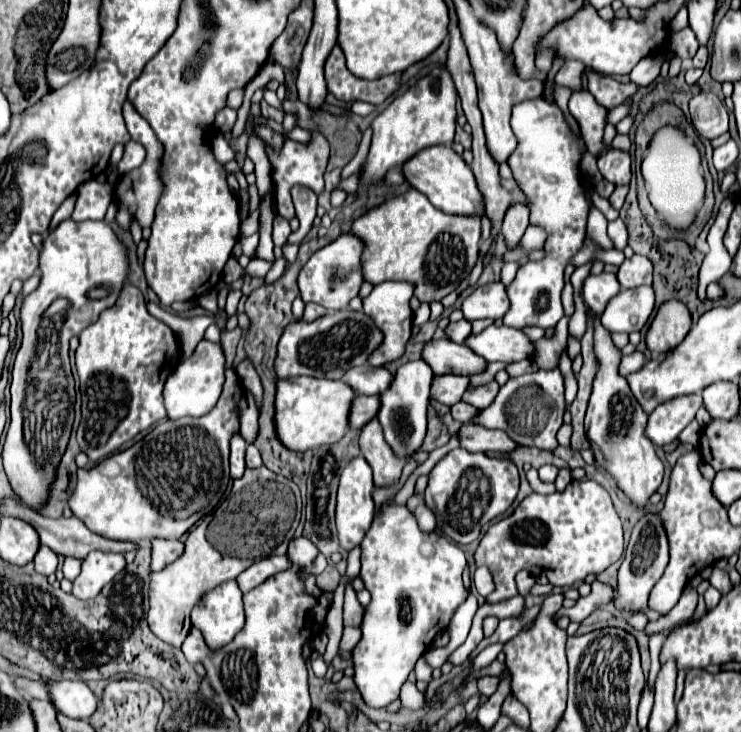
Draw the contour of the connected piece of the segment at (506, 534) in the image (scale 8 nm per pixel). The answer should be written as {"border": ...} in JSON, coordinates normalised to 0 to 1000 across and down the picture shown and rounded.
{"border":[[[772,656],[758,675],[710,678],[686,708],[664,716],[640,754],[640,768],[664,781],[669,806],[656,822],[669,825],[696,814],[694,787],[702,779],[737,784],[748,801],[775,801],[785,795],[791,784],[818,779],[839,754],[839,716],[823,675],[799,656]]]}

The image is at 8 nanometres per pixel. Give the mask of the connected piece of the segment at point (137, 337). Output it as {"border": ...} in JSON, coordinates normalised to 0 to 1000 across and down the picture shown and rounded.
{"border":[[[178,388],[167,391],[151,421],[111,451],[103,478],[103,505],[113,538],[105,607],[119,620],[121,637],[151,623],[184,593],[224,571],[219,530],[227,511],[240,500],[240,489],[235,454],[200,426],[192,399]]]}

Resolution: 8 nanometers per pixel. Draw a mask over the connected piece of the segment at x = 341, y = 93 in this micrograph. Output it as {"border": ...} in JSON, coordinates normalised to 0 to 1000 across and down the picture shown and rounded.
{"border":[[[453,60],[437,87],[437,107],[443,126],[462,139],[499,139],[516,142],[526,128],[543,117],[543,101],[532,98],[510,109],[486,109],[464,87],[464,71]]]}

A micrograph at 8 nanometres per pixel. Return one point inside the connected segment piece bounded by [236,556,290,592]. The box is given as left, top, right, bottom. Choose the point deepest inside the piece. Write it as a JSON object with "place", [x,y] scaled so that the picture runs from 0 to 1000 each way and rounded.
{"place":[347,783]}

